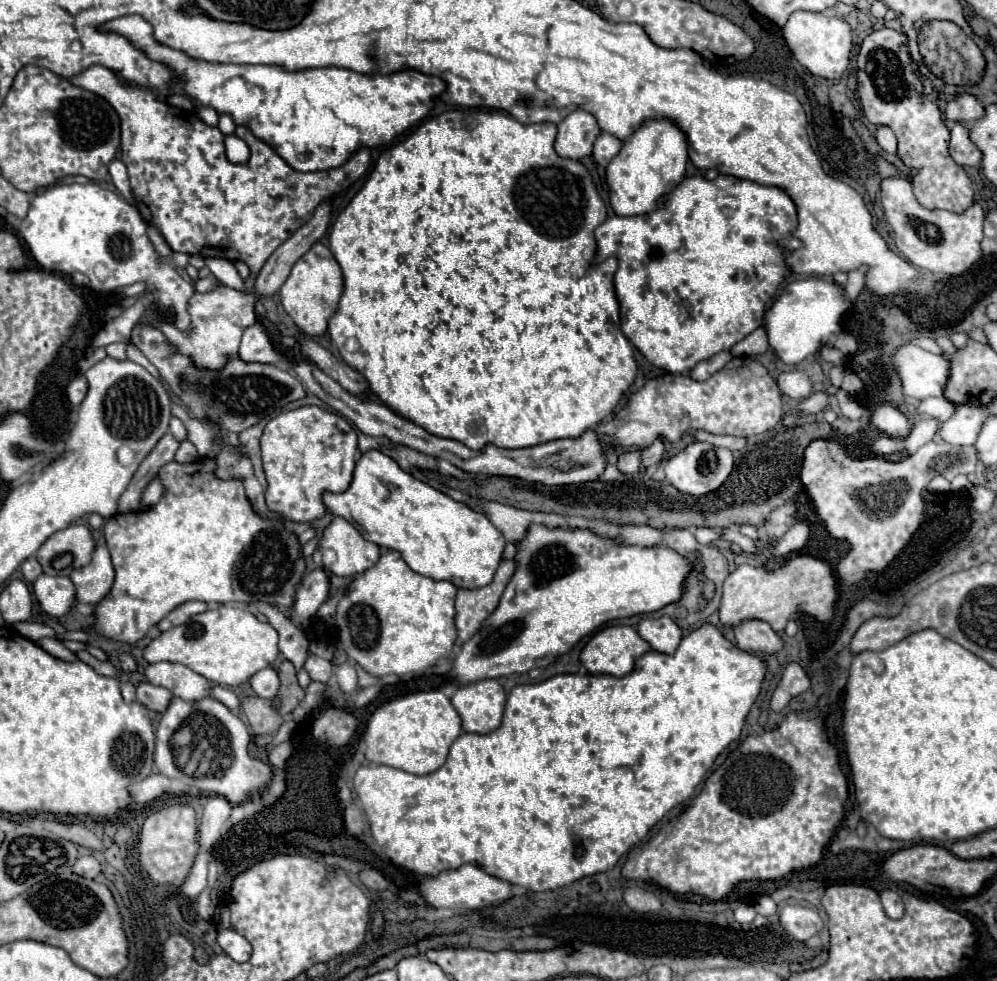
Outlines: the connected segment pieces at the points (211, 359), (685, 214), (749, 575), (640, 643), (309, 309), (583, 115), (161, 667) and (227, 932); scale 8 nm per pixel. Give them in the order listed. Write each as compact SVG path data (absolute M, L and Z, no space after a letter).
M219 285L217 289L209 293L195 293L189 301L189 315L193 321L193 331L185 333L179 331L171 323L161 323L155 319L155 325L161 329L165 339L177 349L177 353L189 357L195 367L219 371L225 367L225 363L237 355L241 335L247 327L255 325L255 295L253 293L239 293L231 287Z
M719 175L713 181L707 181L703 177L687 177L687 179L683 179L681 185L677 185L675 191L671 191L667 195L667 201L663 205L659 205L657 211L647 213L647 215L635 215L635 217L613 215L607 221L603 221L595 229L597 255L595 255L593 265L599 265L607 257L615 257L617 263L619 263L619 267L613 275L613 285L615 285L617 301L619 301L621 329L623 329L625 337L657 369L663 369L667 373L687 373L699 361L705 361L707 357L713 357L715 353L719 353L723 349L731 349L735 343L745 339L751 331L755 331L761 325L763 313L765 313L769 301L775 297L779 285L783 283L783 277L789 273L789 269L785 265L785 253L783 253L781 245L787 247L787 249L799 249L801 247L801 241L791 237L791 231L795 229L795 225L797 225L797 209L795 209L791 197L779 187L765 187L765 185L759 185L759 183L753 183L753 181L745 181L745 179L737 179L737 177L723 177L723 175Z
M797 555L783 567L767 571L751 565L739 565L723 583L723 597L719 605L719 619L723 627L735 627L739 621L761 619L775 631L783 631L789 619L797 613L807 613L823 623L833 619L833 605L837 601L837 579L831 567L815 557Z
M617 625L595 633L581 651L581 663L591 675L627 675L635 661L651 647L633 627Z
M315 243L291 269L289 279L281 285L279 295L283 309L293 319L293 323L307 335L323 335L327 331L329 319L335 315L339 299L343 293L343 273L323 243Z
M573 111L557 125L555 151L565 159L581 159L591 155L593 143L601 129L587 111Z
M163 661L163 663L149 665L145 669L145 677L149 679L149 683L165 687L175 697L189 701L189 703L211 697L213 683L209 679L205 679L203 675L199 675L199 673L191 671L189 667L179 665L179 663Z
M223 929L223 931L219 931L219 939L217 941L219 941L221 949L231 959L235 959L239 963L243 963L243 961L247 961L251 957L251 945L249 945L249 941L243 935L239 935L235 929Z

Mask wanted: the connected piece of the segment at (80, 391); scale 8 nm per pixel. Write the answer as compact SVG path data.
M77 375L71 383L69 383L69 387L67 387L67 397L69 397L69 401L71 401L71 405L79 405L83 399L85 399L85 395L87 395L87 379L83 377L83 375Z

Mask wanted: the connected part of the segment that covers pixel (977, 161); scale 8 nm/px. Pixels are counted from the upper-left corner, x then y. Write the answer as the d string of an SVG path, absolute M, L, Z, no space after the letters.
M955 123L951 129L949 153L951 153L953 161L963 167L979 167L981 165L981 151L969 139L969 129L963 123Z

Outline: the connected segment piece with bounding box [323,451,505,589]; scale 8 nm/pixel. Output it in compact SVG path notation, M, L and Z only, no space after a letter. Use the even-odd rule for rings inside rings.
M381 451L363 453L351 487L345 493L325 493L323 501L367 541L399 551L415 573L429 579L451 581L459 589L479 589L493 581L501 563L505 539L483 513L417 481Z

